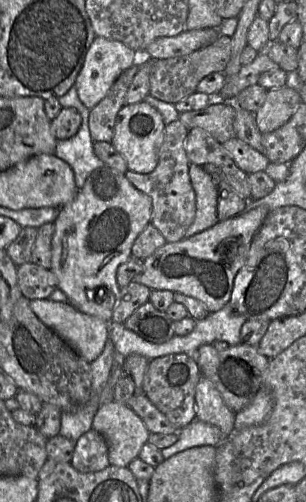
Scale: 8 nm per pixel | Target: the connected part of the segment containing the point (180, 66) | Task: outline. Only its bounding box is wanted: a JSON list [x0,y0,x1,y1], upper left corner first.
[149,34,232,104]

